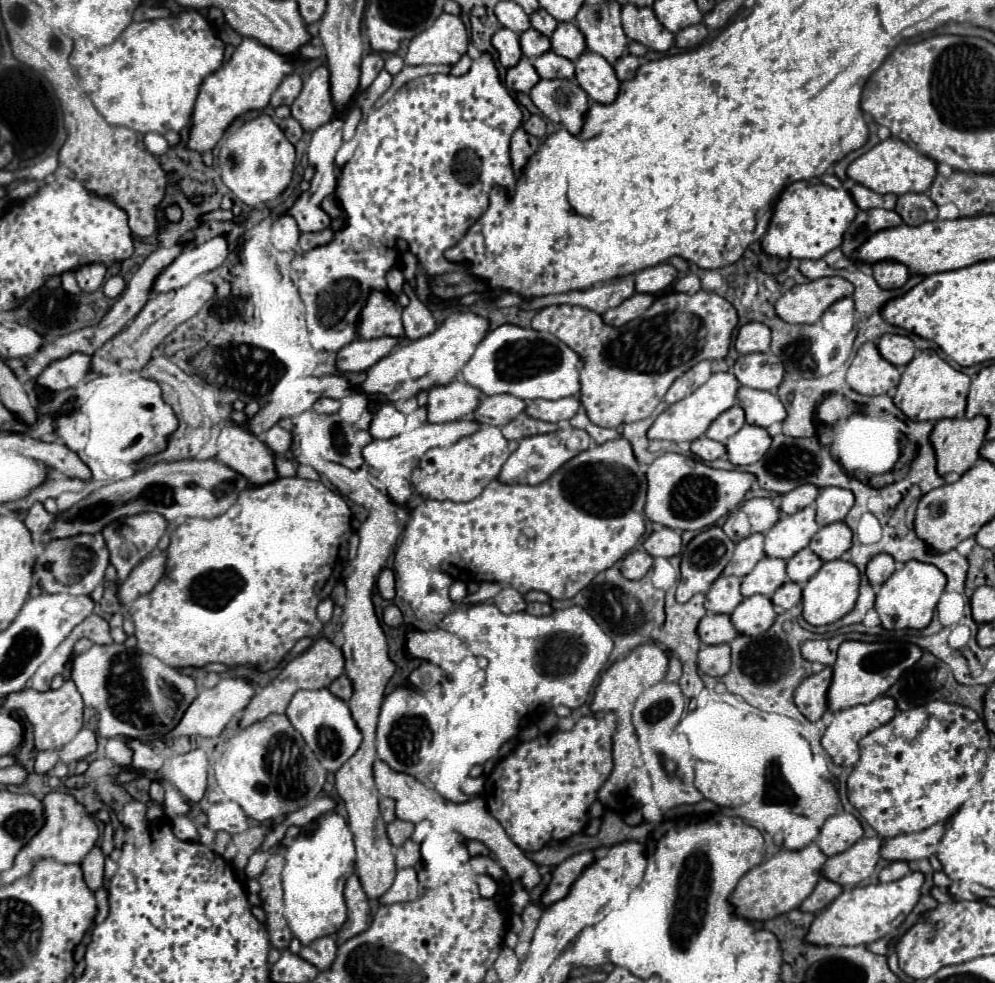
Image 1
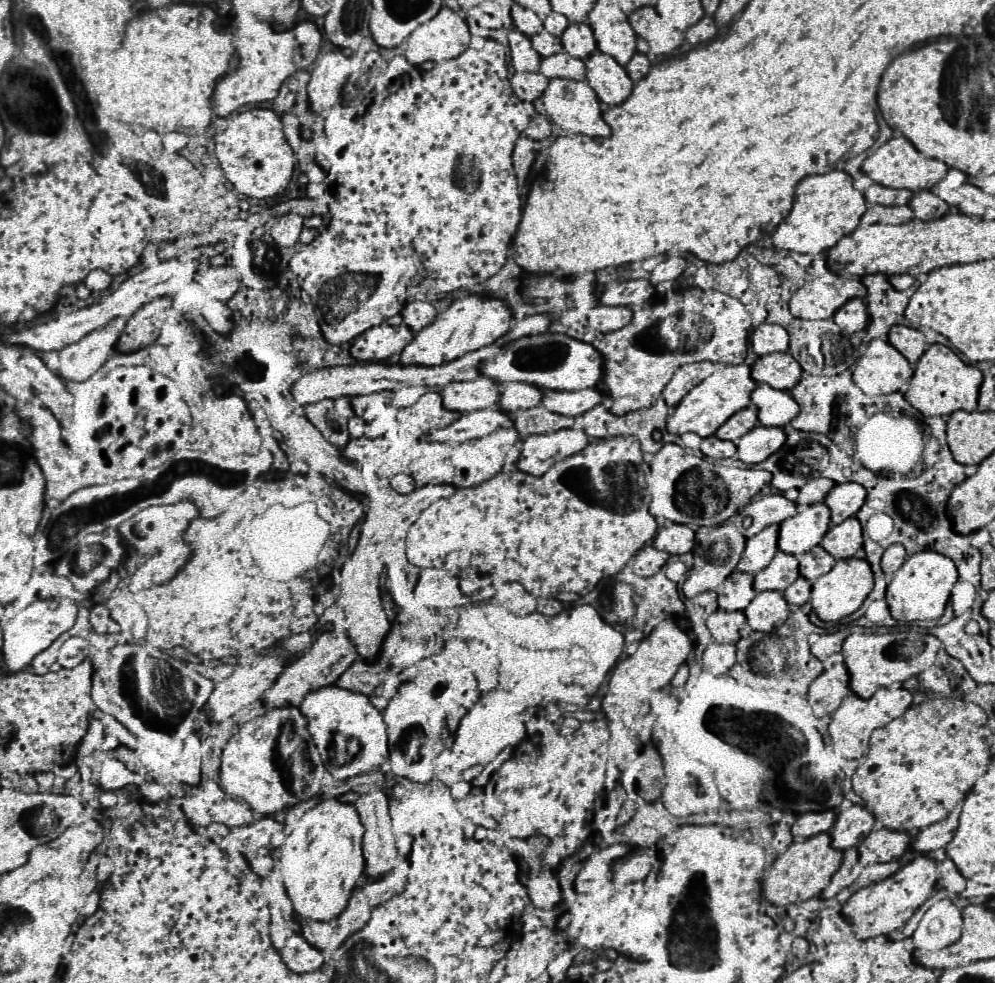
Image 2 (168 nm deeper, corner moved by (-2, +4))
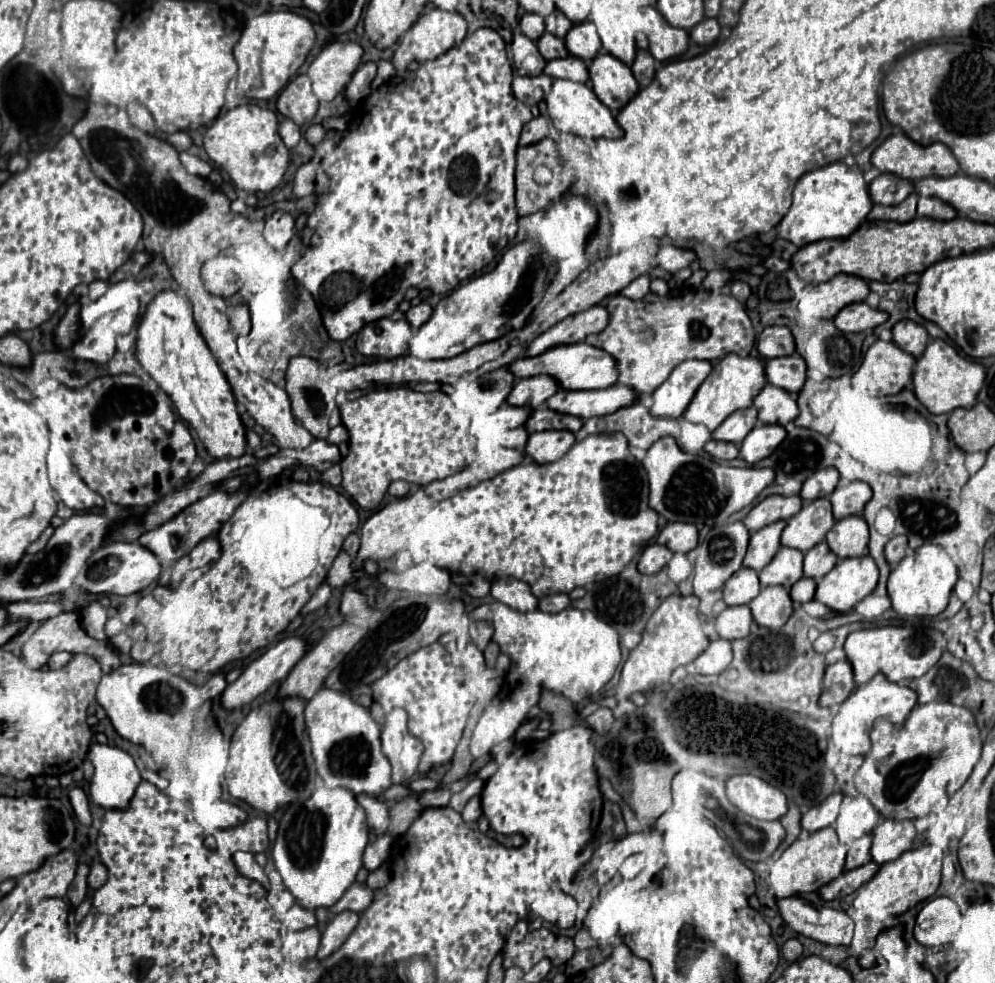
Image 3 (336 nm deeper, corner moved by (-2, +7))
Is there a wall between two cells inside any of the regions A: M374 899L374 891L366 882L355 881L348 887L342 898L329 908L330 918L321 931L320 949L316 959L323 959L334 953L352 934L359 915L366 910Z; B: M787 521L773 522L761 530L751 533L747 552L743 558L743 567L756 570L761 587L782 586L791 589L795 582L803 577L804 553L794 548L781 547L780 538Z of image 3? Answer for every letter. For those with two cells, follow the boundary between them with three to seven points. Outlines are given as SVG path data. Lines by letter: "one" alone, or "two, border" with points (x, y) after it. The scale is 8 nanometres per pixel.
A: two, border (359, 914), (355, 911), (345, 910), (332, 915)
B: two, border (781, 547), (770, 561), (758, 573)

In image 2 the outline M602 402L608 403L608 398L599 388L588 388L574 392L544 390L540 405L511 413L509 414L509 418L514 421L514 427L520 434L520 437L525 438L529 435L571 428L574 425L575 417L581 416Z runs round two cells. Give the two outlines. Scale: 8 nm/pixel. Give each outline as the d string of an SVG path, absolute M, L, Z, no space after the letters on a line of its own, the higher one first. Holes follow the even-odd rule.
M599 388L574 392L544 390L541 399L543 408L565 417L579 417L602 402L608 403L608 398Z
M542 404L531 409L511 413L509 414L509 418L514 421L513 424L516 431L523 438L529 435L571 428L575 420L575 417L565 417L564 415L550 412L550 410L543 408Z

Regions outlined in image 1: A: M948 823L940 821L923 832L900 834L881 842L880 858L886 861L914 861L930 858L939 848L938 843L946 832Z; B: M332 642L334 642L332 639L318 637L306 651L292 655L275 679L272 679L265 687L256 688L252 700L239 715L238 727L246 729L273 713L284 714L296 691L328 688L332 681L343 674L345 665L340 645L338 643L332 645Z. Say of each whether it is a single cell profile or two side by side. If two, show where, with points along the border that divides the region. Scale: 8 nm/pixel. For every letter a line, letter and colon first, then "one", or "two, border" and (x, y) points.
A: one
B: one

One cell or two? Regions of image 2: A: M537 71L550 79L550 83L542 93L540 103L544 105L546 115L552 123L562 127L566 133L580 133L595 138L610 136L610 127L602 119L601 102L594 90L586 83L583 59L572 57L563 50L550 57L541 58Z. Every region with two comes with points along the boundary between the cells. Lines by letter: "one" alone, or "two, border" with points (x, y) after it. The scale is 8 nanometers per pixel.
A: two, border (550, 80), (557, 76), (584, 80)

